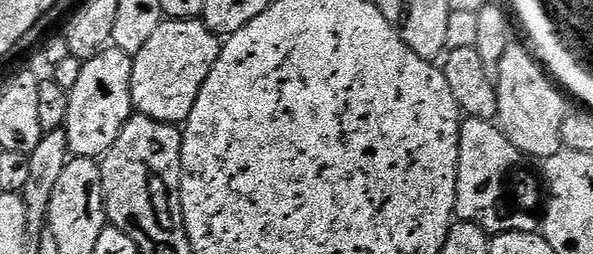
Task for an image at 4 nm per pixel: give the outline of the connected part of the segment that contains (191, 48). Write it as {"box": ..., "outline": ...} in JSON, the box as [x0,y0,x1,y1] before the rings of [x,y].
{"box":[132,19,222,125],"outline":[[[203,19],[195,20],[169,20],[154,30],[154,35],[142,50],[132,56],[132,107],[141,116],[149,116],[164,124],[183,125],[187,121],[190,110],[194,110],[194,102],[198,102],[198,94],[210,74],[214,70],[214,62],[218,62],[222,40],[217,33],[205,26]]]}

